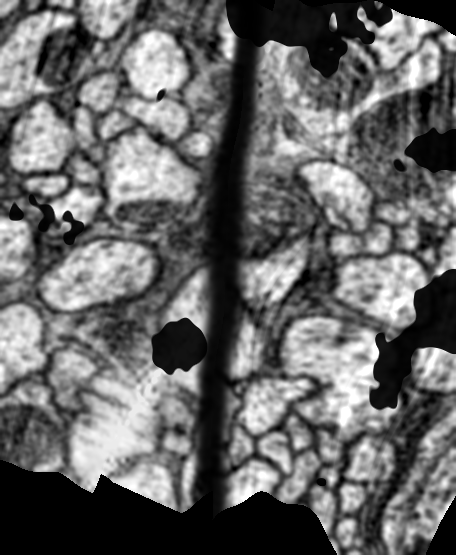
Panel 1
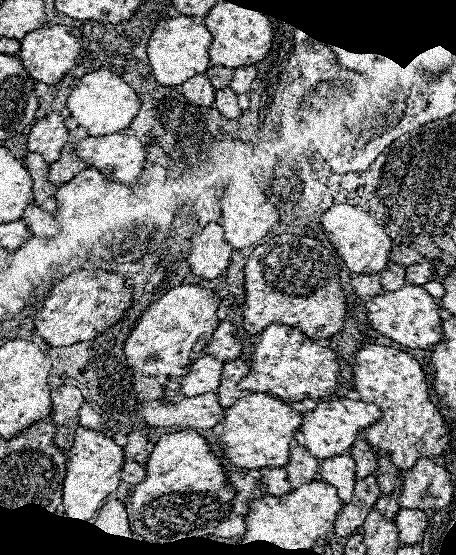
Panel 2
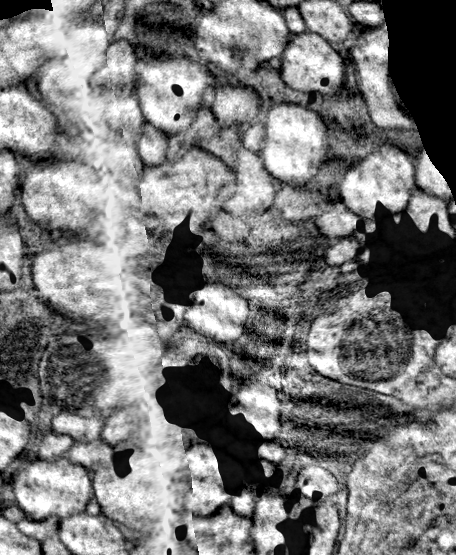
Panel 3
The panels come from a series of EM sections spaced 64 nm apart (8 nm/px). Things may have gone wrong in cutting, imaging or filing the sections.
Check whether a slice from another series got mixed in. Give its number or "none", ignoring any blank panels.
none

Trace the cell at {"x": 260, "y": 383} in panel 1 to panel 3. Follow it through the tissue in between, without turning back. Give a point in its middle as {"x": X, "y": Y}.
{"x": 90, "y": 539}

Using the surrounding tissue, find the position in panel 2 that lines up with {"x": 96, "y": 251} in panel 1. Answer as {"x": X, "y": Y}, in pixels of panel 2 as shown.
{"x": 73, "y": 284}

